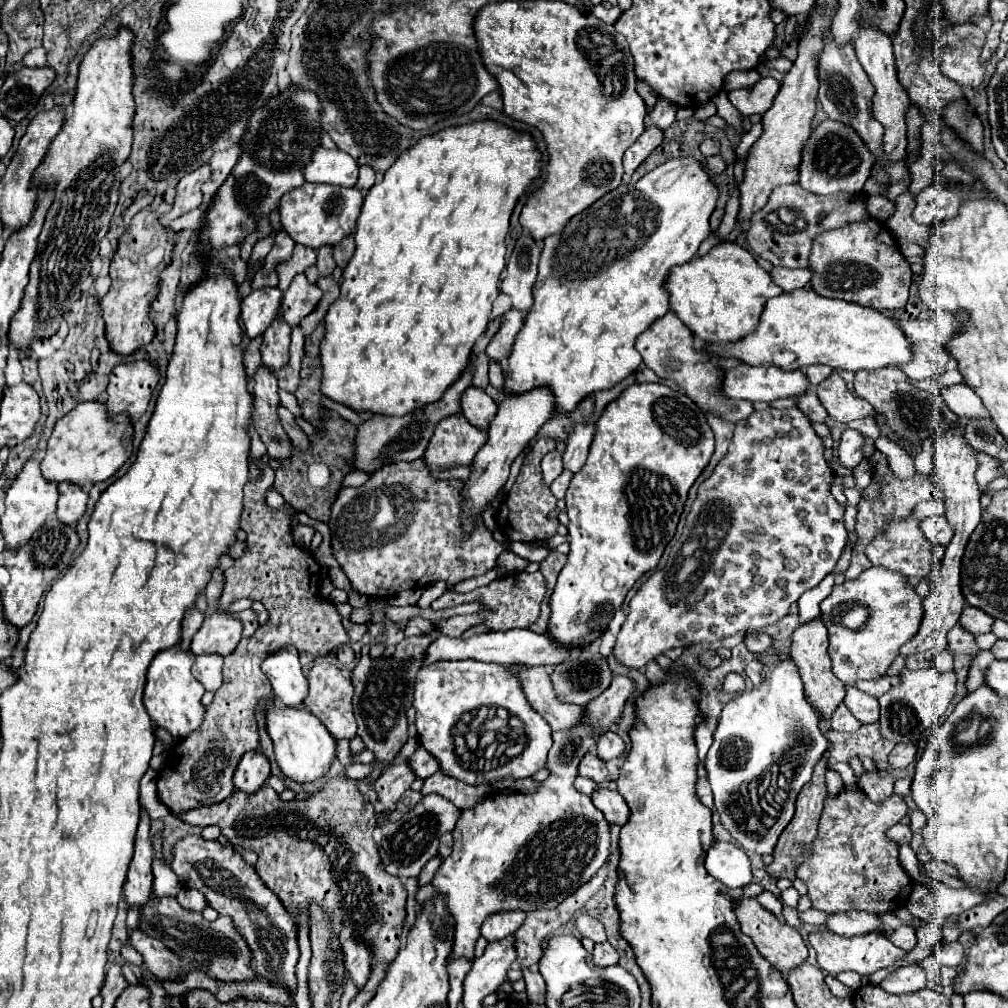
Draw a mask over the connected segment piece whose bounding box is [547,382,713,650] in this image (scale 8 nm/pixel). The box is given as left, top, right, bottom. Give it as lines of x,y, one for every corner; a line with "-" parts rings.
663,382
633,384
603,410
597,420
589,458
581,472
571,478
565,496
571,552
549,598
551,616
547,636
551,640
569,650
585,650
601,638
615,612
621,610
633,584
659,564
667,542
675,534
689,488
709,464
711,454
713,432
703,410
689,396
671,390

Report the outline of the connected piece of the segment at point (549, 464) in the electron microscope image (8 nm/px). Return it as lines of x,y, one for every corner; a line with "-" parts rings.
553,450
549,452
545,458
543,458
543,480
545,484
551,484
561,472
563,472
563,460
561,460
561,452
559,450

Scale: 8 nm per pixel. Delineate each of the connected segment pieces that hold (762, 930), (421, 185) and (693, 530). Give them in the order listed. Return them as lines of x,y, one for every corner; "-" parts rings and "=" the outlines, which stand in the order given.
739,898
737,902
733,902
733,910
735,910
735,916
737,916
737,922
741,926
741,932
747,934
753,944
757,946
757,950
761,952
761,956
765,960
769,960
771,966
775,966
779,972
789,972
791,968
795,968
797,964
805,962
807,958
807,946
805,942
801,940
799,932
791,926
787,926
785,922
777,920
769,910
765,910
755,898
=
475,122
467,126
445,128
439,134
421,138
405,156
399,156
395,164
385,172
383,180
375,184
365,196
361,216
357,218
355,232
355,252
347,266
343,268
341,280
341,296
331,304
325,316
325,336
321,340
321,392
333,402
345,404
355,412
373,412
383,416
405,416
417,408
433,404
441,400
445,390
461,376
465,366
469,364
471,350
475,340
487,328
487,316
491,312
491,304
499,294
497,282
499,274
505,268
505,236
509,232
509,216
519,200
519,196
527,190
527,186
539,176
541,160
535,150
535,142
529,134
515,132
497,122
=
767,408
763,412
753,412
747,420
741,420
735,428
735,436
729,448
729,454
717,464
715,472
709,476
709,480
705,480
697,492
697,500
691,506
691,512
687,514
687,526
683,528
681,538
677,540
677,544
671,548
669,552
669,560
665,570
657,570
635,594
635,598
629,604
629,614
625,624
621,626
619,634
617,634
617,642
613,646
613,654
617,658
619,664
627,666
627,668
643,668
649,660
653,660
657,654
663,654
669,648
681,646
687,648
695,642
719,642
727,636
737,634
739,630
747,632
747,630
761,630
769,624
775,624
777,620
781,620
789,606
795,604
799,600
799,596
805,590
811,590
813,586
817,586
829,572
835,570
835,564
843,552
843,546
847,542
847,532
843,528
843,508
837,504
837,500
831,496
829,486
833,480
833,472
829,470
825,458
823,458
823,444
821,438
815,434
815,430
811,428
809,418
799,412
799,408
789,408
789,410
777,410
777,408

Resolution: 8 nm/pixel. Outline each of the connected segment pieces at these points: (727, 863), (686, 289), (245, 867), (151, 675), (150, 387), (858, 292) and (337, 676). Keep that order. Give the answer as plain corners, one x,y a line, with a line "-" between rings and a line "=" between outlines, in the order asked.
715,842
713,848
709,848
705,868
731,890
741,890
751,884
749,856
731,842
=
733,242
713,246
705,256
697,256
687,264
673,266
665,280
669,308
705,342
737,342
753,332
769,298
781,294
781,288
769,280
769,274
757,266
753,254
=
185,836
181,838
173,848
171,848
173,860
171,868
179,876
181,884
185,888
195,888
199,890
207,906
217,910
219,916
229,916
233,920
235,930
245,938
249,950
251,950
251,968
255,976
263,982
269,982
273,986
281,986
295,994
297,990
297,976
295,976
295,966
299,962
299,944
297,944
297,922
295,918
287,912
287,908
281,904
281,900
263,884
263,880
257,876
255,868
249,866
239,854
235,854
231,848
223,846
217,840
203,840
201,836
=
175,644
167,650
161,650
147,670
143,704
151,720
155,720
161,728
167,728
173,738
185,738
189,732
199,728
205,716
205,708
201,706
201,696
205,694
205,688
201,688
201,684
191,674
193,660
195,658
187,650
183,650
181,644
=
135,360
119,364
111,372
111,382
107,386
107,408
109,414
127,412
133,422
137,422
159,384
159,366
151,360
=
863,218
861,222
815,236
809,270
813,272
809,284
819,296
855,302
881,312
897,310
907,304
911,286
909,262
899,252
893,234
875,218
=
315,662
307,674
309,680
309,692
303,700
305,708
309,712
313,712
329,730
331,736
335,738
347,738
351,740
357,732
357,722
353,716
353,708
351,708
351,698
353,698
353,686
349,684
349,678
333,664
329,662

